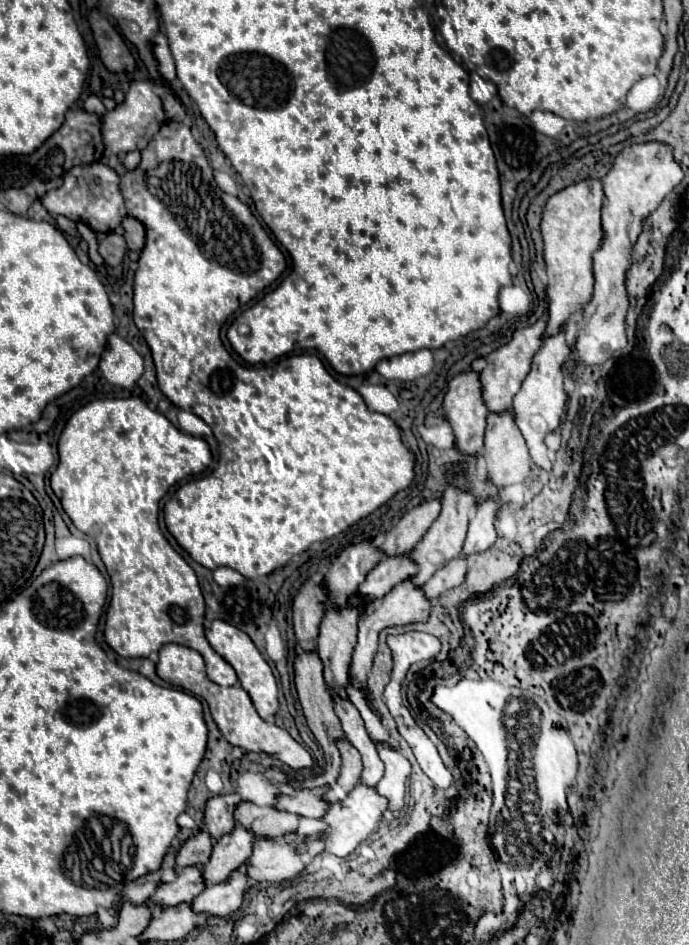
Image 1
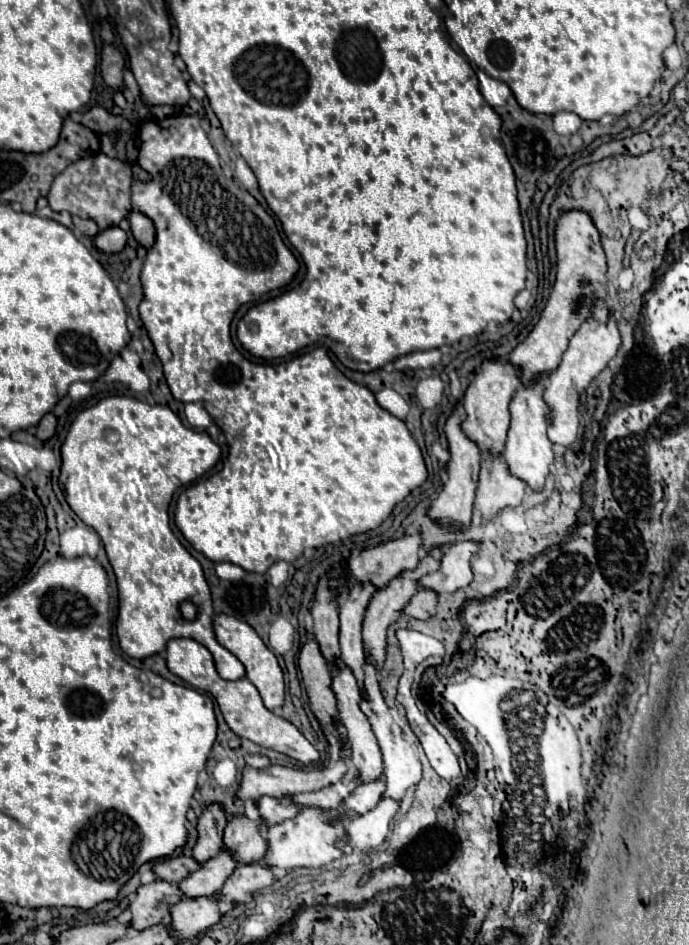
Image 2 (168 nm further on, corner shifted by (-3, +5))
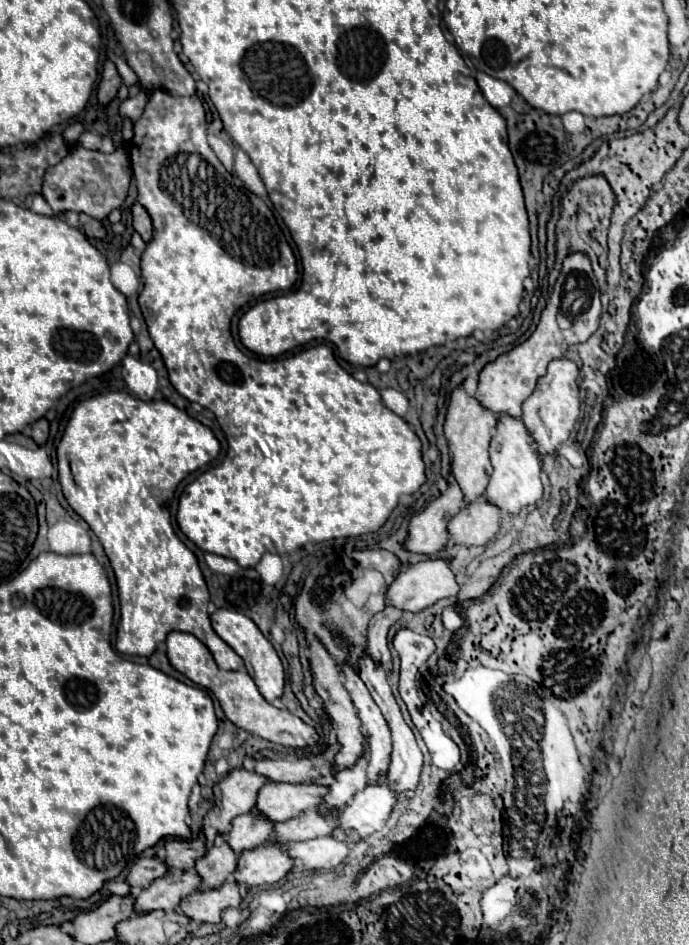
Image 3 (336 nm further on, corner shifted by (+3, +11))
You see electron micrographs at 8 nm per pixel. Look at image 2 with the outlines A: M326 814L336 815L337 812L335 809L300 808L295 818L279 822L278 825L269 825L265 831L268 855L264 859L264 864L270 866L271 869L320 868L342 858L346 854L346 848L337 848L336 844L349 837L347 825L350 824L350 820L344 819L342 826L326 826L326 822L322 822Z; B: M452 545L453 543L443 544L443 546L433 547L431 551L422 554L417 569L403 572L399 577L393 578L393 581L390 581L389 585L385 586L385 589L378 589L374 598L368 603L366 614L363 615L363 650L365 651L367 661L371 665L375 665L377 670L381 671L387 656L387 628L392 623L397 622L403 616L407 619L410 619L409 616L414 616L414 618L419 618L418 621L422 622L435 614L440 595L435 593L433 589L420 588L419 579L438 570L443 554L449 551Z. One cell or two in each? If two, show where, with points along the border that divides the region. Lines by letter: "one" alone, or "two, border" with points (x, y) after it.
A: one
B: two, border (419, 587), (402, 610), (404, 615)

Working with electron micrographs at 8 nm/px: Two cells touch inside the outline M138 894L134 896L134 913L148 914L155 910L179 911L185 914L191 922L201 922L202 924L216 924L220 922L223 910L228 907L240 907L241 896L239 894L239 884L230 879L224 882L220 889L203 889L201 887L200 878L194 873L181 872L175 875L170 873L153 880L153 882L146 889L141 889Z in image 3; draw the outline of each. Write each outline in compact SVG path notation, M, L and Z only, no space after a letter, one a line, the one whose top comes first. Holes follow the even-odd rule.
M181 872L175 875L170 873L153 880L146 889L141 889L134 896L134 913L148 914L155 910L177 911L187 895L201 889L200 878L194 873Z
M230 879L224 882L220 889L199 889L187 895L177 908L191 922L202 924L216 924L220 922L223 910L228 907L240 907L241 898L239 884Z

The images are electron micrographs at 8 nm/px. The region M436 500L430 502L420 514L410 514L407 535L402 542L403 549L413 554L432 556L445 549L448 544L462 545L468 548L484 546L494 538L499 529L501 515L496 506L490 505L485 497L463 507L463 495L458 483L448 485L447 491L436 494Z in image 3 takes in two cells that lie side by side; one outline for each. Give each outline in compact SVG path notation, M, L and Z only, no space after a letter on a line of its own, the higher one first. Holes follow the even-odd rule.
M454 482L436 497L420 514L410 514L407 535L402 542L406 551L429 557L448 546L448 522L463 507L463 495Z
M485 497L461 507L461 510L448 522L449 544L468 548L484 546L497 533L500 517L498 508L490 505Z

